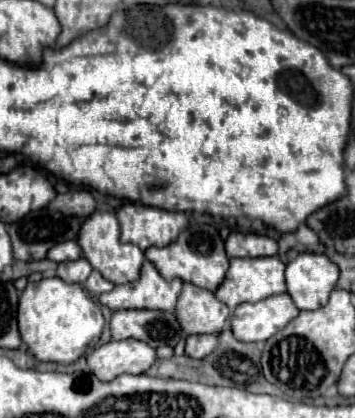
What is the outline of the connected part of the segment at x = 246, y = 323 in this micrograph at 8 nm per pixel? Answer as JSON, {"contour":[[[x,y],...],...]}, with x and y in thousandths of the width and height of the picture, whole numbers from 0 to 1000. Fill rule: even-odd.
{"contour":[[[814,703],[758,708],[718,727],[679,727],[662,742],[656,799],[679,818],[746,818],[758,804],[780,799],[814,766],[842,751],[842,737],[825,727]]]}

